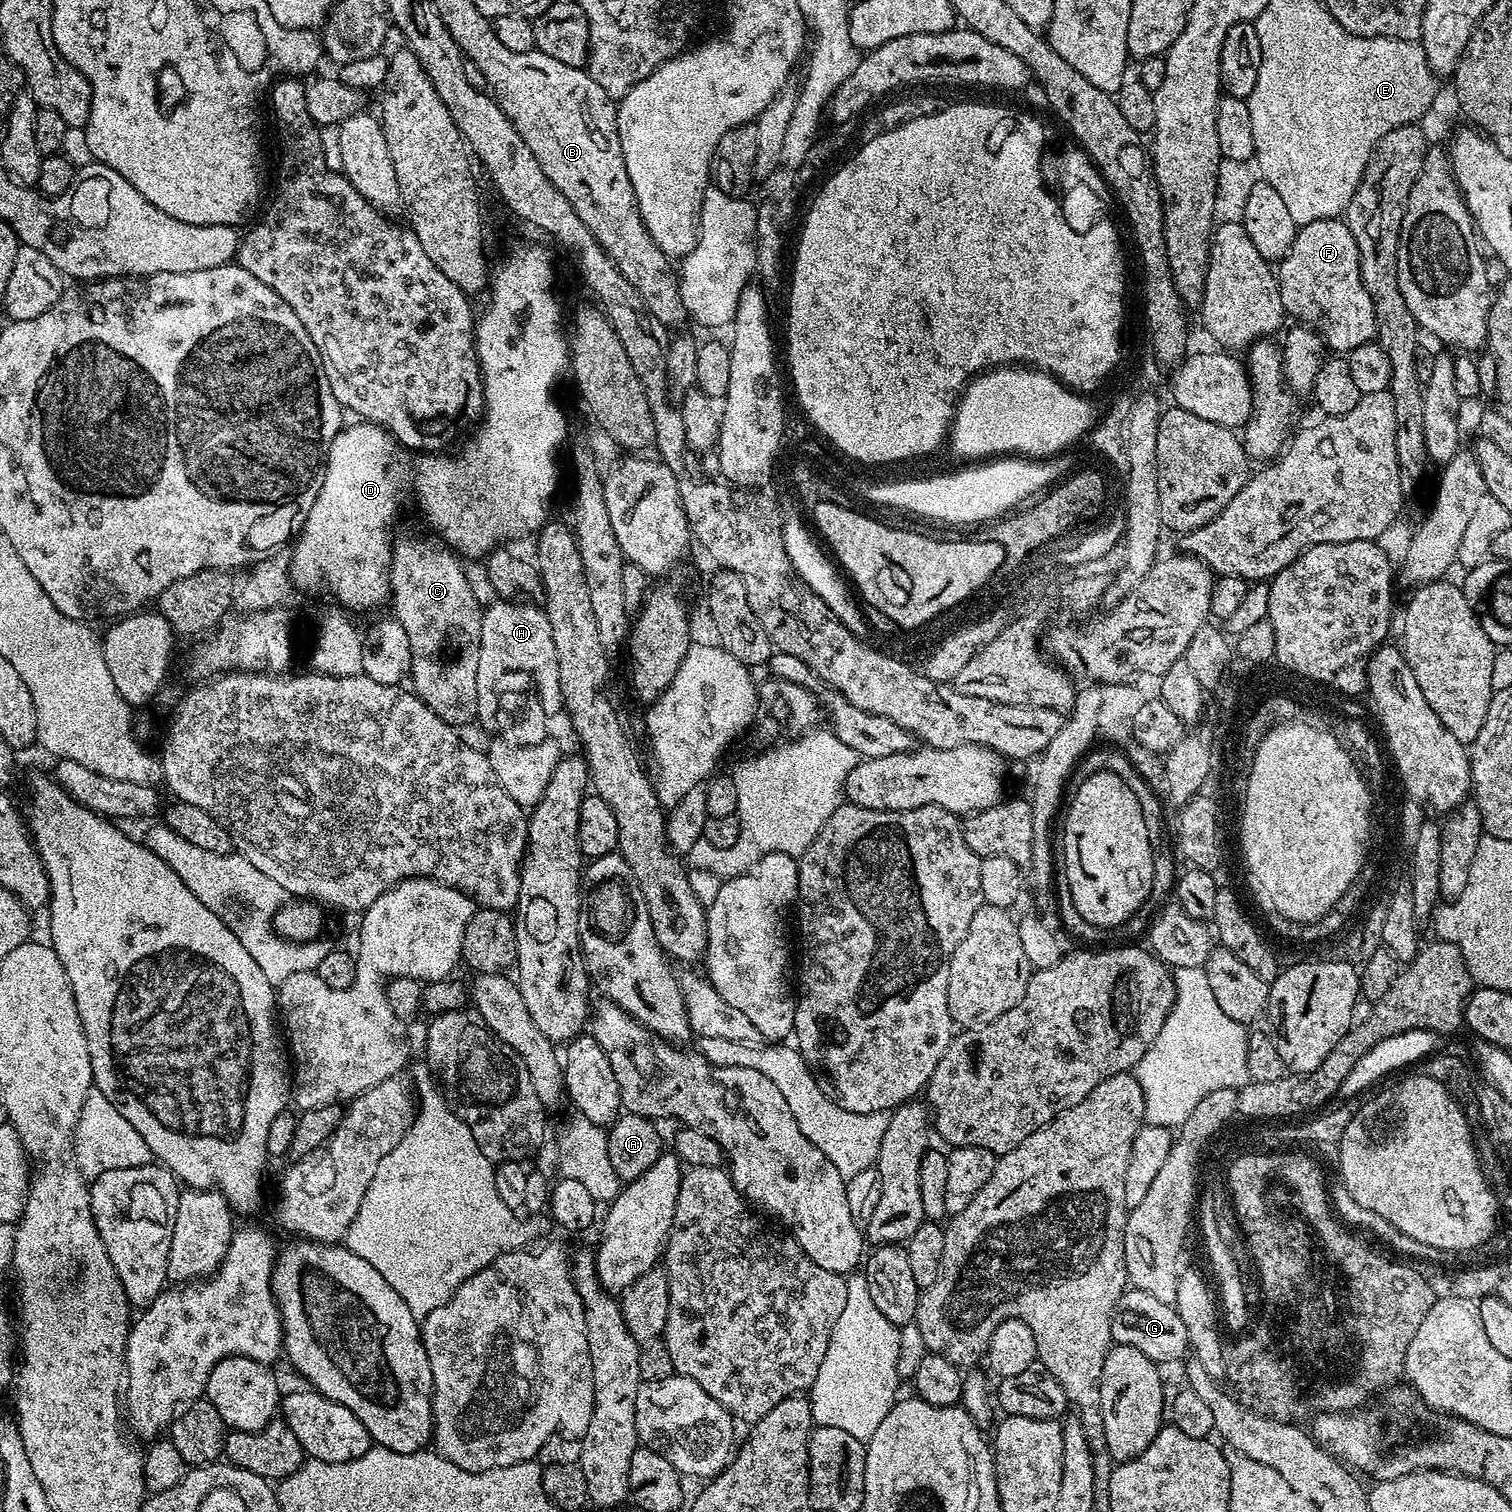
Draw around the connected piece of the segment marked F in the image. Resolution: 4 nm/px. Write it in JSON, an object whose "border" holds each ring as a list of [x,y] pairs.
{"border":[[[1333,218],[1299,225],[1292,248],[1278,264],[1280,297],[1285,313],[1304,312],[1308,296],[1324,311],[1328,321],[1322,327],[1326,344],[1333,353],[1346,354],[1352,348],[1371,344],[1376,340],[1374,302],[1366,294],[1360,273],[1360,255],[1343,219]]]}

